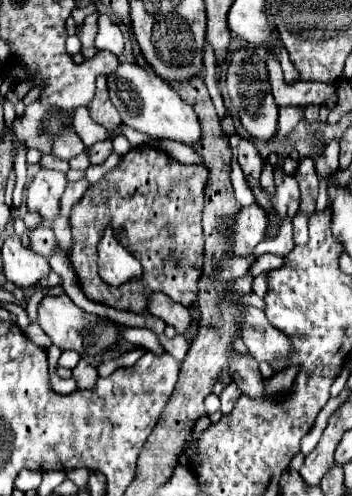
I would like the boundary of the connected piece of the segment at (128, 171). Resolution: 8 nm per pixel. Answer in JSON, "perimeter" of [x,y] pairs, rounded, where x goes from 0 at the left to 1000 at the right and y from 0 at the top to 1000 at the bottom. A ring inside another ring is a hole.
{"perimeter":[[[389,294],[276,371],[253,375],[202,427],[202,536],[230,560],[236,593],[264,609],[389,633],[418,625],[423,597],[440,589],[463,589],[486,605],[543,617],[548,609],[537,601],[520,605],[520,593],[531,589],[531,577],[554,577],[560,565],[526,565],[514,573],[514,556],[577,552],[571,423],[588,359],[594,351],[582,335],[514,331],[435,294]],[[304,456],[321,460],[327,480],[401,528],[401,565],[366,565],[327,581],[276,556],[276,488]]]}

